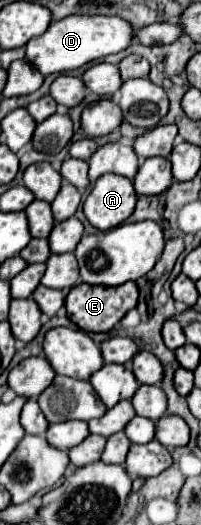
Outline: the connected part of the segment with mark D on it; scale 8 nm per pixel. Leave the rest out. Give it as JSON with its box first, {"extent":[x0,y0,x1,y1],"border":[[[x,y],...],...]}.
{"extent":[25,16,133,74],"border":[[[67,16],[65,20],[51,22],[47,32],[29,40],[25,44],[25,58],[43,74],[59,74],[75,70],[95,58],[115,54],[129,46],[133,38],[133,28],[119,16]]]}

